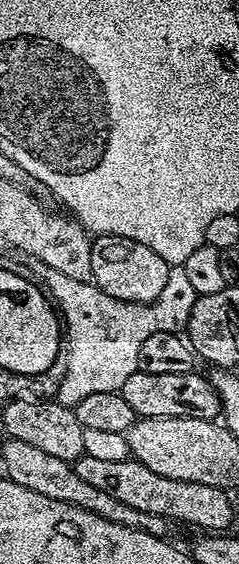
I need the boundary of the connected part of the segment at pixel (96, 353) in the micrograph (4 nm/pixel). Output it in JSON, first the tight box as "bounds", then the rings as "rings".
{"bounds":[30,260,197,408],"rings":[[[32,260],[30,266],[44,282],[45,291],[59,310],[65,333],[66,330],[68,332],[68,353],[65,357],[67,372],[59,387],[56,400],[71,408],[77,406],[80,400],[92,396],[93,393],[121,391],[124,381],[128,380],[138,369],[140,347],[144,341],[148,340],[153,333],[168,331],[177,333],[185,329],[197,298],[195,289],[189,282],[188,274],[182,266],[171,267],[164,291],[156,301],[151,303],[117,300],[116,297],[108,296],[91,281],[72,280],[64,272],[57,272],[56,269],[40,261]]]}

